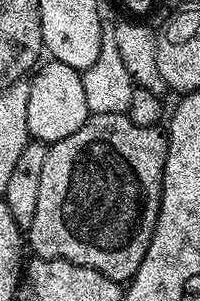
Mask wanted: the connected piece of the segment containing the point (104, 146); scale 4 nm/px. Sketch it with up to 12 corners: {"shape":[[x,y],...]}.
{"shape":[[90,114],[52,143],[27,246],[125,284],[169,139]]}

